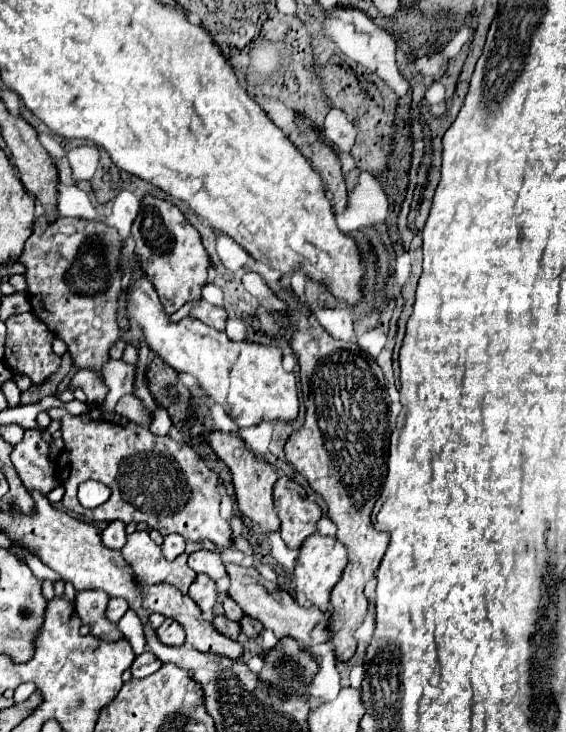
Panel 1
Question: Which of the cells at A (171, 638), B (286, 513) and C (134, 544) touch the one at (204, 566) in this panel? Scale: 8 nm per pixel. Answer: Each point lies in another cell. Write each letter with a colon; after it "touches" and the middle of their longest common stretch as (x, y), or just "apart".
A: apart
B: apart
C: touches (189, 565)

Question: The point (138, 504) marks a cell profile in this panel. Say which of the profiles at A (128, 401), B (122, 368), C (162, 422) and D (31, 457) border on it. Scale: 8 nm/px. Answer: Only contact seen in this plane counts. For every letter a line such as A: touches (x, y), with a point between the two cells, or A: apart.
A: touches (130, 420)
B: touches (105, 412)
C: touches (155, 434)
D: touches (58, 473)

